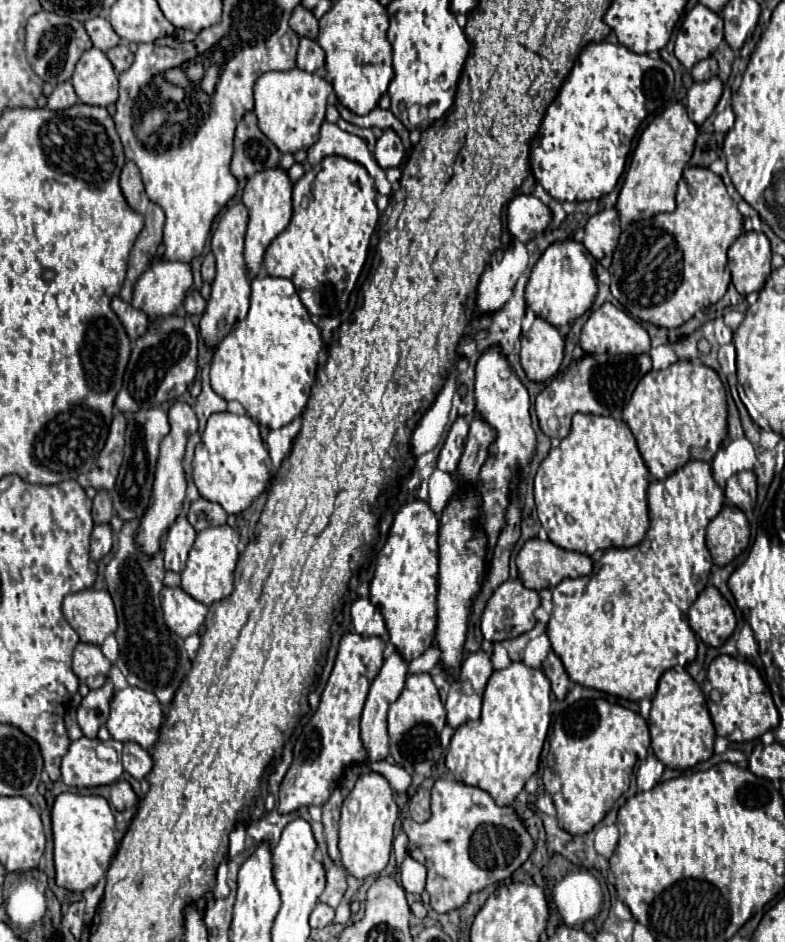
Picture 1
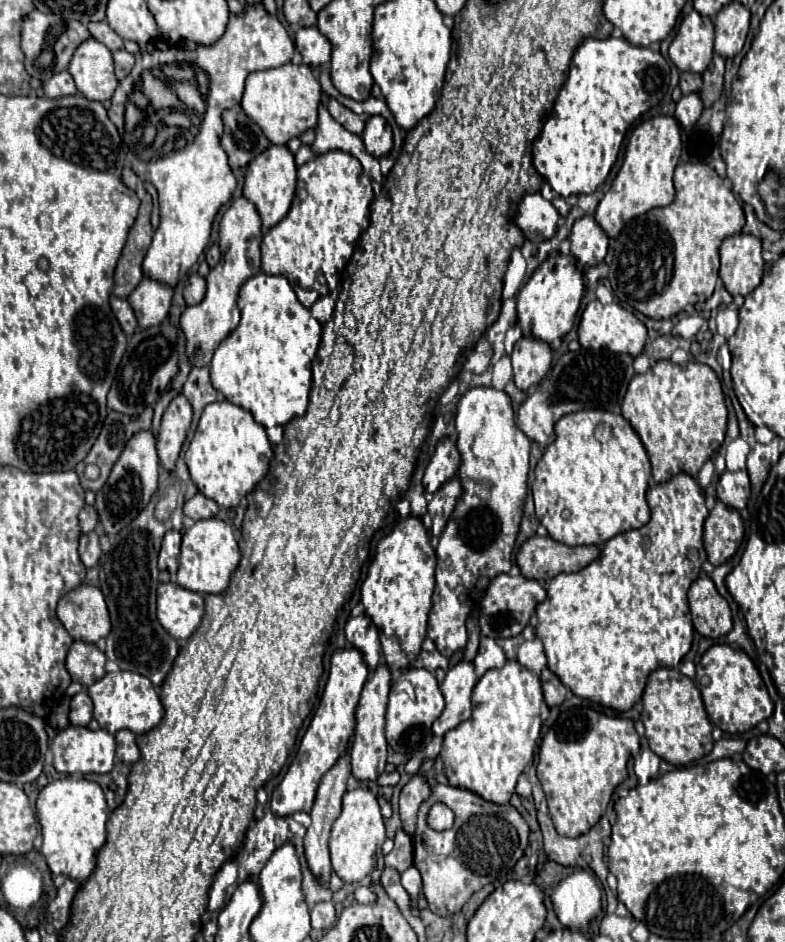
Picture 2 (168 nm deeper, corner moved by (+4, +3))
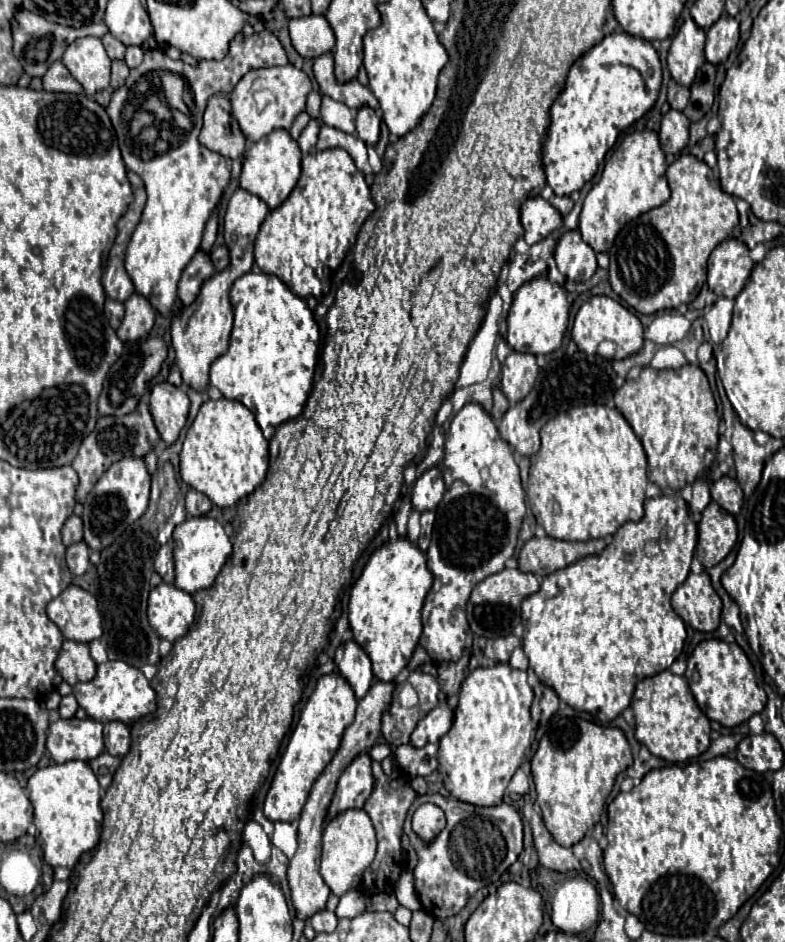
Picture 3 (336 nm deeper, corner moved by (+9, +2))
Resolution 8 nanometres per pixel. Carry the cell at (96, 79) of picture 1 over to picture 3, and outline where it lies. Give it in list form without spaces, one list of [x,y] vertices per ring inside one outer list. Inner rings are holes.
[[[96,36],[78,38],[68,44],[62,64],[90,96],[110,84],[110,58],[102,46],[102,40]]]

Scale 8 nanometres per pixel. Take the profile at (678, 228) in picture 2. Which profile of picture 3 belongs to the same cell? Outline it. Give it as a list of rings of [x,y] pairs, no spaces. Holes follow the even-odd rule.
[[[682,154],[668,166],[666,178],[672,190],[670,200],[628,222],[608,252],[612,290],[642,314],[688,304],[706,282],[710,252],[739,224],[734,198],[722,192],[706,162],[696,160],[692,154]]]

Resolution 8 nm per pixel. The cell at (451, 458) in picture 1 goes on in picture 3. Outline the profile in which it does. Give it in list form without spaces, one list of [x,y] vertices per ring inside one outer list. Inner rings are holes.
[[[432,468],[416,480],[414,490],[412,490],[412,508],[416,512],[434,510],[438,502],[442,500],[442,494],[444,494],[442,472],[440,468]]]

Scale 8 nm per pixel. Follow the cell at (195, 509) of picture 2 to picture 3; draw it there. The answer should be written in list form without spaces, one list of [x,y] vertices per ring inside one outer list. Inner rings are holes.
[[[188,490],[188,494],[186,494],[186,512],[190,516],[204,516],[204,514],[208,514],[208,510],[210,510],[210,500],[198,490]]]

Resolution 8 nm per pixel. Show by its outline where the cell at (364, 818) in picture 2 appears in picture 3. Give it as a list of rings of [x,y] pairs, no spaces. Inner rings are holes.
[[[346,810],[338,814],[326,828],[322,836],[322,866],[320,874],[328,884],[330,892],[336,896],[346,894],[356,888],[362,880],[364,870],[372,864],[376,854],[376,832],[370,816],[364,810]]]

